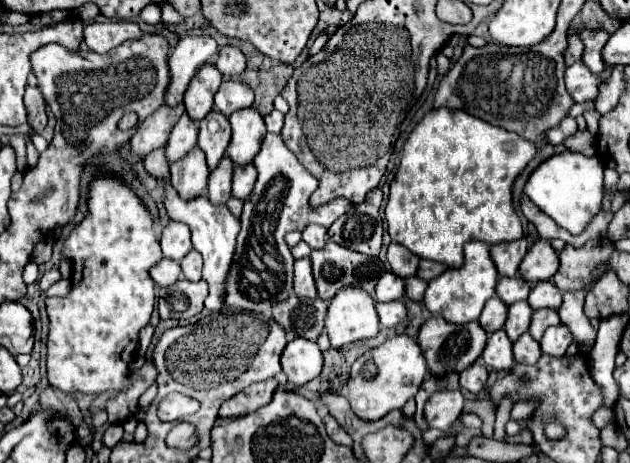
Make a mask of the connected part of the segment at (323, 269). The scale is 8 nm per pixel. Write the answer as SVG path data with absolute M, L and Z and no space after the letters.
M328 241L324 249L312 251L310 259L312 259L312 273L314 273L318 297L324 301L330 301L342 287L360 287L360 289L366 289L368 293L374 293L378 279L386 273L386 267L378 257L366 257L362 253L336 245L334 241Z

